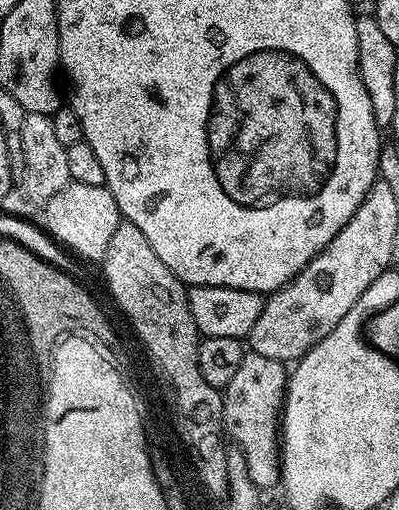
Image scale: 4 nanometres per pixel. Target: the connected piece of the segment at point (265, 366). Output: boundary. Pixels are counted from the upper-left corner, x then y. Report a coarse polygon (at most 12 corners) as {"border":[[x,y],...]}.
{"border":[[247,351],[222,395],[224,429],[259,490],[282,475],[288,369]]}

